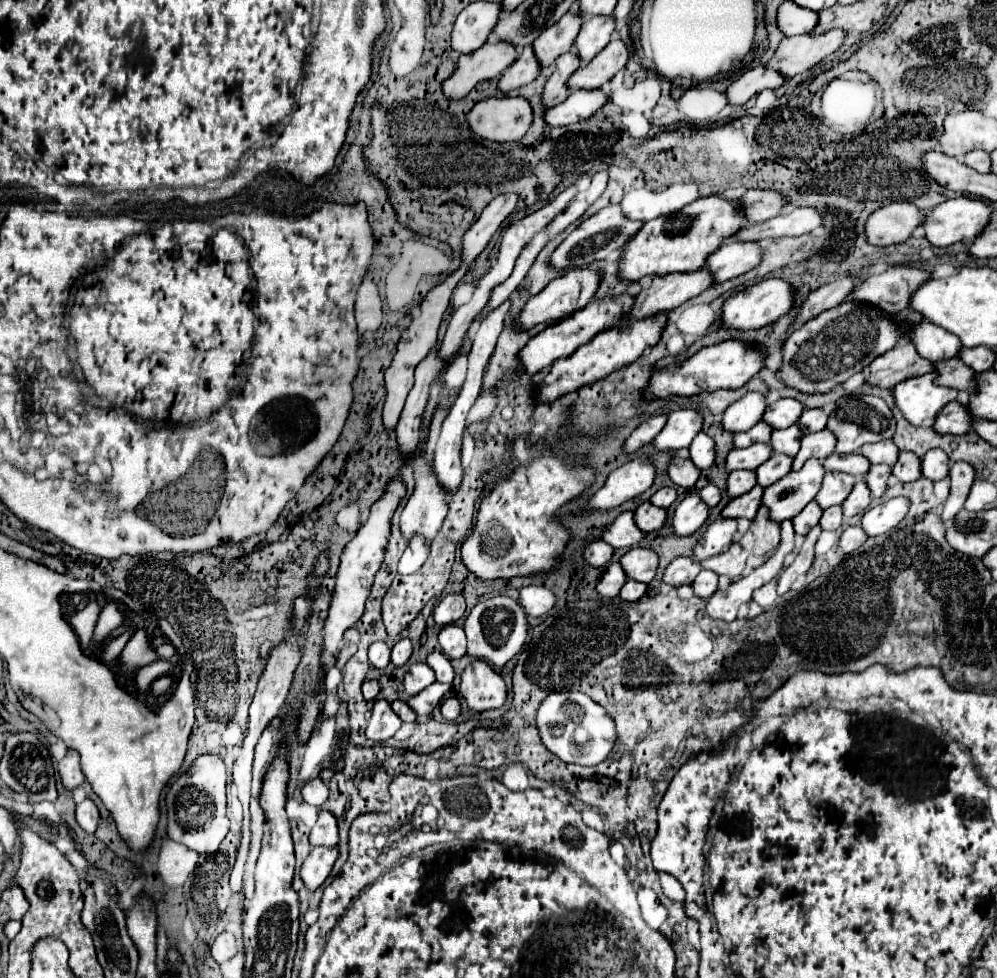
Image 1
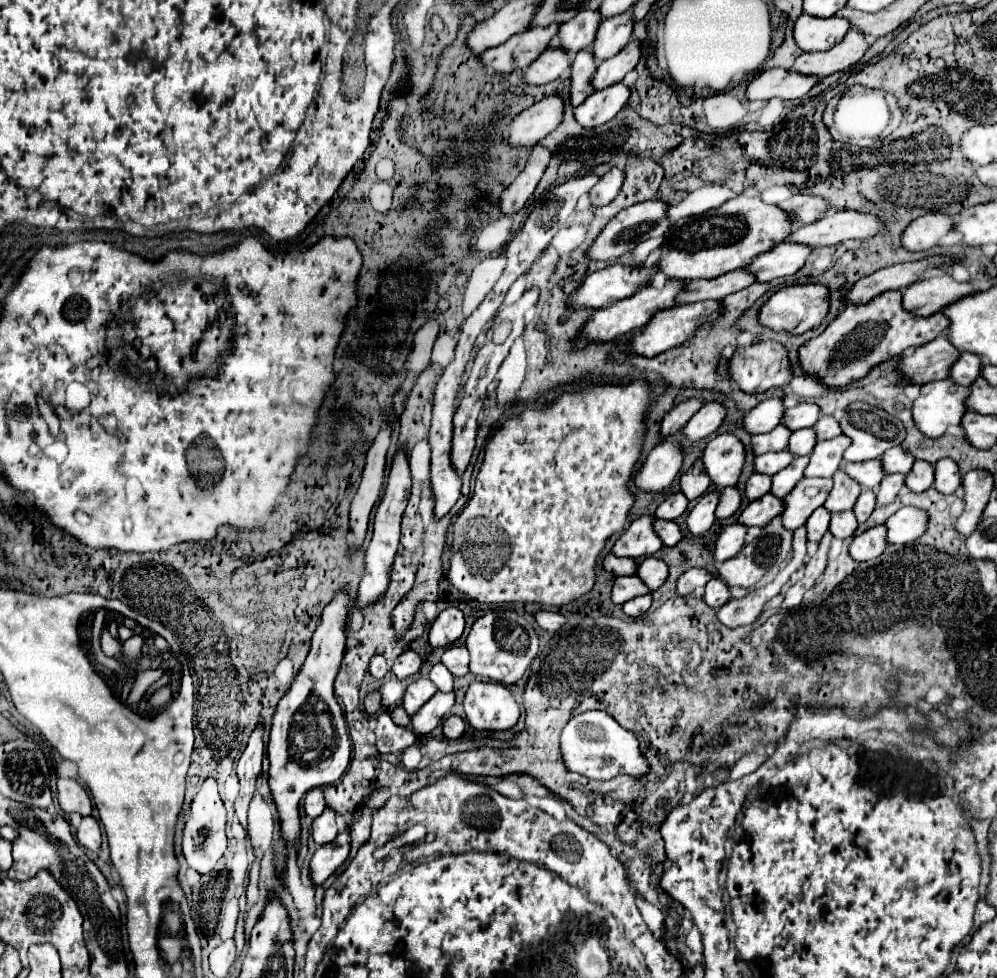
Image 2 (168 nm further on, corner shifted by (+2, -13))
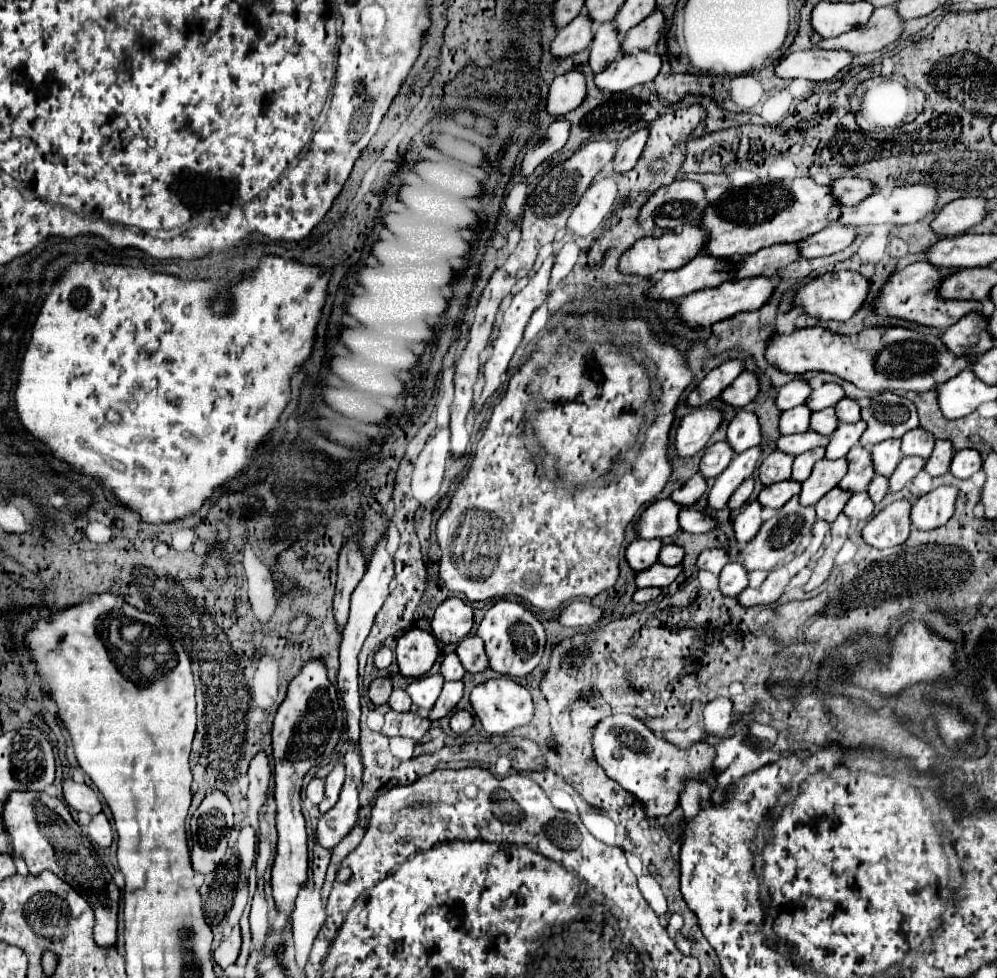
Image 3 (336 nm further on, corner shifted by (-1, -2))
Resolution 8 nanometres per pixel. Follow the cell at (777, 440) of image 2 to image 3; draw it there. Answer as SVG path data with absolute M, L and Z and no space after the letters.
M795 406L791 410L781 412L779 416L779 432L781 434L799 434L809 430L809 416L811 410L807 406Z

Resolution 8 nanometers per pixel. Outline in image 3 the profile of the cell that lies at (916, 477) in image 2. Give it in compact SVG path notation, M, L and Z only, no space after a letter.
M937 440L935 442L935 448L933 448L933 454L929 456L929 460L925 462L923 470L929 474L929 476L943 476L947 470L949 470L949 464L951 464L951 458L953 458L955 450L949 442L945 440Z

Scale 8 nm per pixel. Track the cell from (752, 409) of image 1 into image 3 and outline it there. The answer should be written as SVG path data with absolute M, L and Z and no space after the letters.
M791 380L789 384L781 386L777 390L777 398L775 398L775 406L783 412L789 408L795 408L799 404L805 404L807 394L811 394L809 386L805 380Z

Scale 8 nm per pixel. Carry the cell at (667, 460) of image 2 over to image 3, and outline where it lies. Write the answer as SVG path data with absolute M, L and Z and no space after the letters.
M713 408L693 410L687 414L675 432L675 454L679 458L691 458L705 448L709 436L717 430L721 412Z

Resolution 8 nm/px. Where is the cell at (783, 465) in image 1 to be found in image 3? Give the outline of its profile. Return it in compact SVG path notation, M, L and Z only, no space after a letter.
M813 448L811 452L805 452L801 456L795 456L795 462L793 462L793 474L791 474L791 480L795 482L803 482L809 478L811 474L811 468L817 460L821 460L825 454L823 448Z

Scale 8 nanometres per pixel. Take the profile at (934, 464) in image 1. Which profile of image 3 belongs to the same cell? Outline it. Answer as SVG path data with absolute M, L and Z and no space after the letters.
M965 448L965 450L959 450L955 452L953 460L951 460L951 468L949 472L955 476L955 478L969 478L971 474L975 474L977 470L981 470L981 454L977 450L971 450L971 448Z

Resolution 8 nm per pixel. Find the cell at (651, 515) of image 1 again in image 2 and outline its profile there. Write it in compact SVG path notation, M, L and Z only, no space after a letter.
M658 519L654 527L656 527L660 539L664 541L664 545L676 545L678 541L684 539L684 531L674 521L662 521L662 519Z

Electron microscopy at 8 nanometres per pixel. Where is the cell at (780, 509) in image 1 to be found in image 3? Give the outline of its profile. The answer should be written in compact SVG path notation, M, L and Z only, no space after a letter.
M819 460L813 466L811 476L801 484L801 494L799 494L799 504L801 506L813 506L817 504L829 490L833 490L839 480L847 472L847 460Z

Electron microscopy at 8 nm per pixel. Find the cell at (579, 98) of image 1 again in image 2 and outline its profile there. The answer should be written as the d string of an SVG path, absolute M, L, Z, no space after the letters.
M616 83L608 89L600 89L574 109L576 121L584 127L602 125L610 121L626 105L628 97L630 97L630 87L626 87L624 83Z

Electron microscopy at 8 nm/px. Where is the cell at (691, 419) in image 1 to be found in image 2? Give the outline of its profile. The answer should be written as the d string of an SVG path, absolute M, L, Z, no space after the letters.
M706 403L690 421L688 425L682 429L682 433L690 439L690 441L700 441L704 437L708 437L710 433L714 433L722 421L726 417L726 407L722 403Z

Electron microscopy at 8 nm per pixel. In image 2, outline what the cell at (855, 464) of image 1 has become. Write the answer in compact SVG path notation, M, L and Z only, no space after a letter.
M880 457L862 463L846 463L842 467L852 479L856 479L864 489L878 489L880 481L884 479L884 467L880 465Z

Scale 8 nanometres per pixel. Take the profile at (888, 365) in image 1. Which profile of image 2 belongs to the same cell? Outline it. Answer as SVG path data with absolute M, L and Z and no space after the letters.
M940 335L934 341L920 345L914 355L904 355L898 361L898 369L914 385L924 385L928 381L946 379L948 369L952 369L952 361L956 361L956 357L960 357L960 351L948 341L948 337Z

